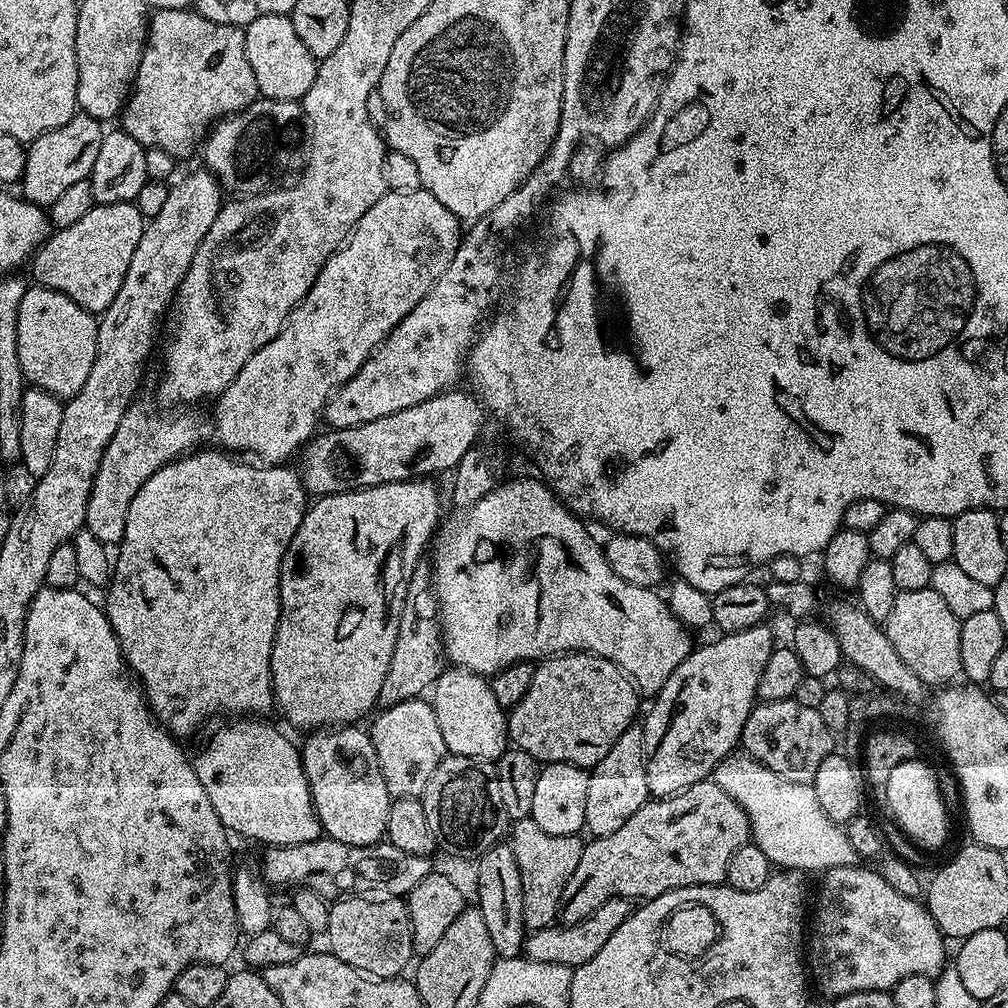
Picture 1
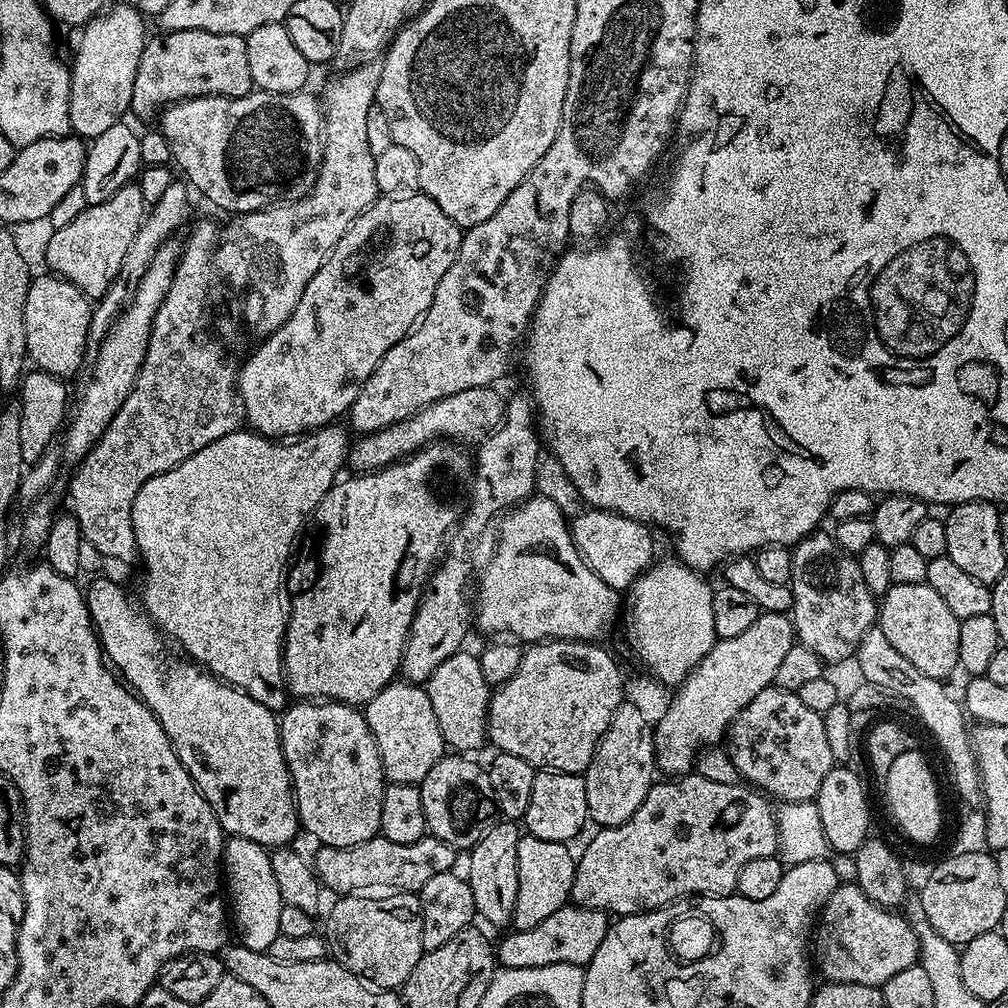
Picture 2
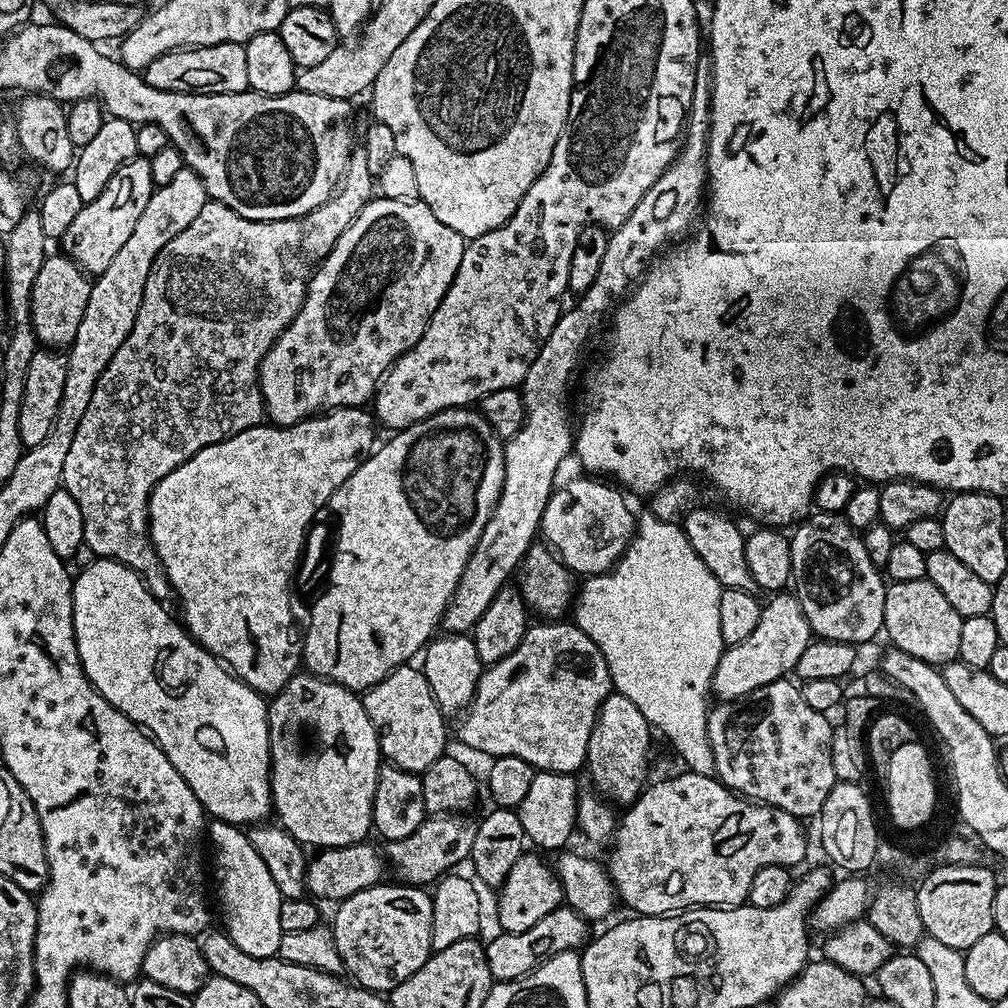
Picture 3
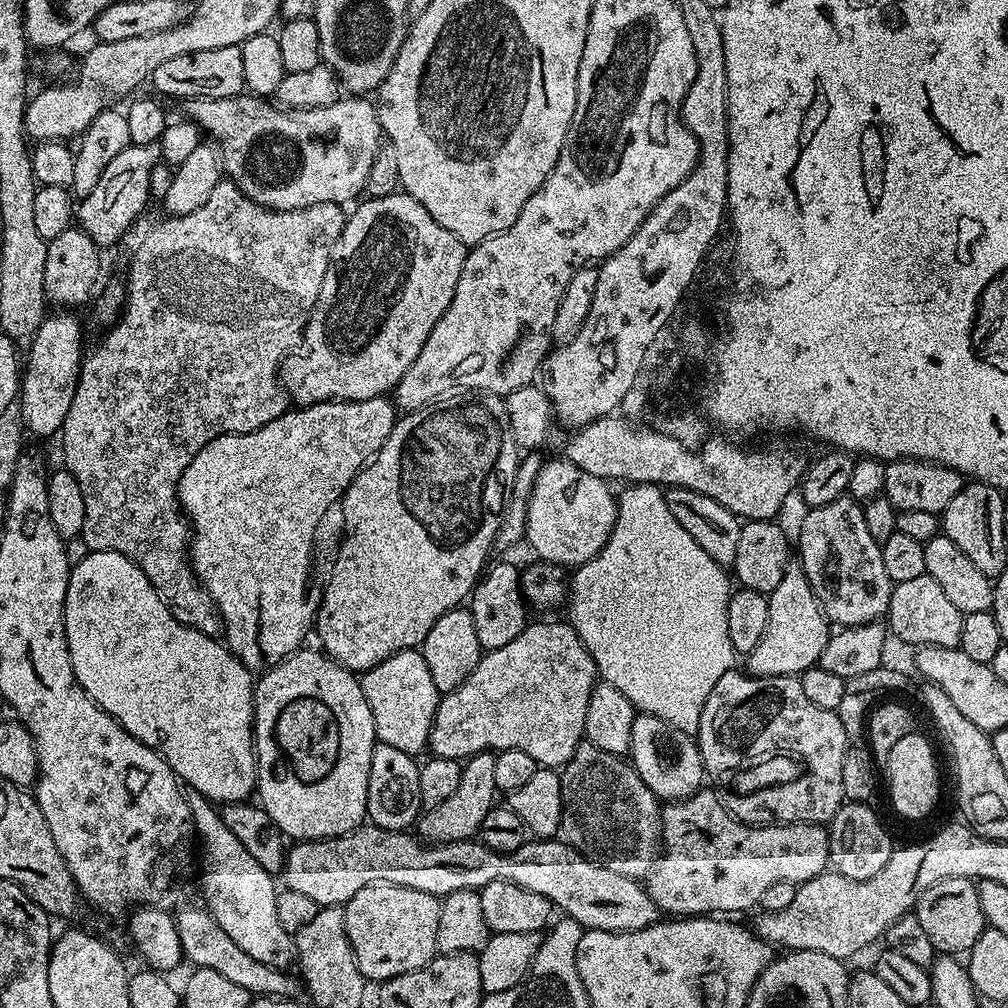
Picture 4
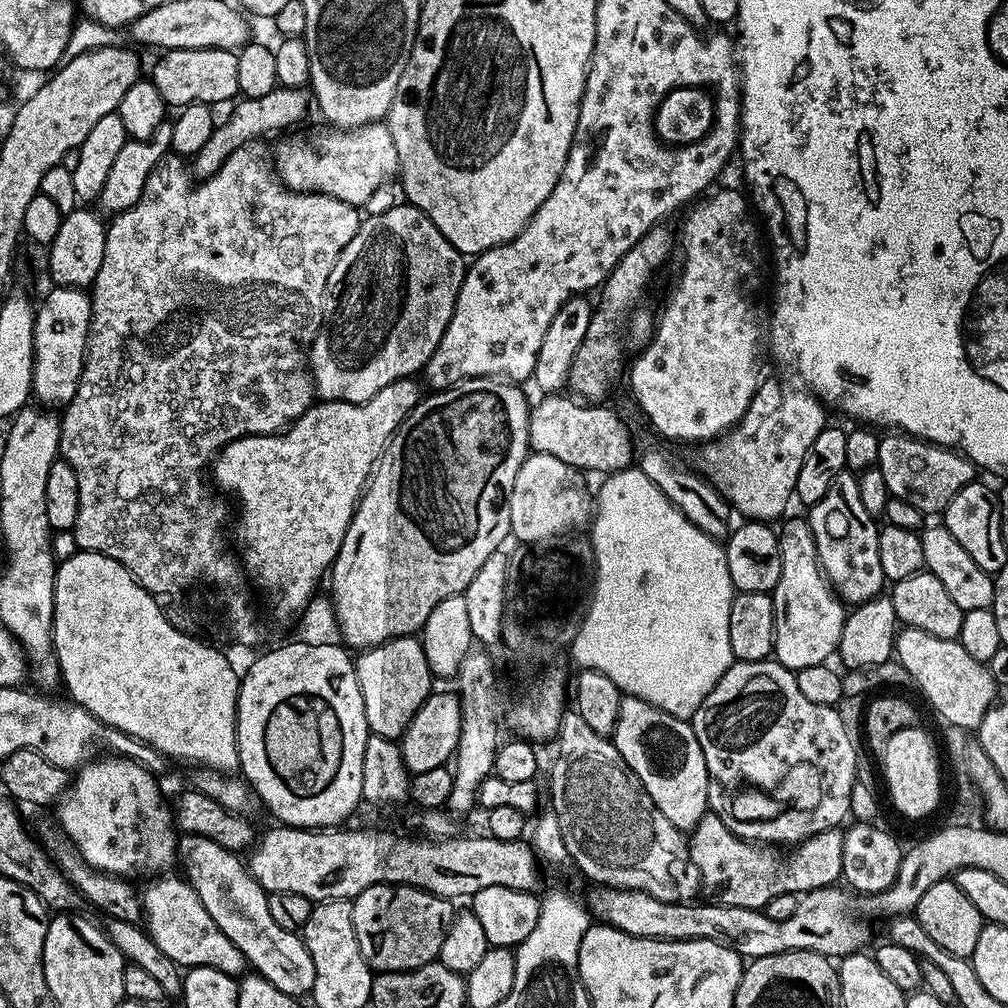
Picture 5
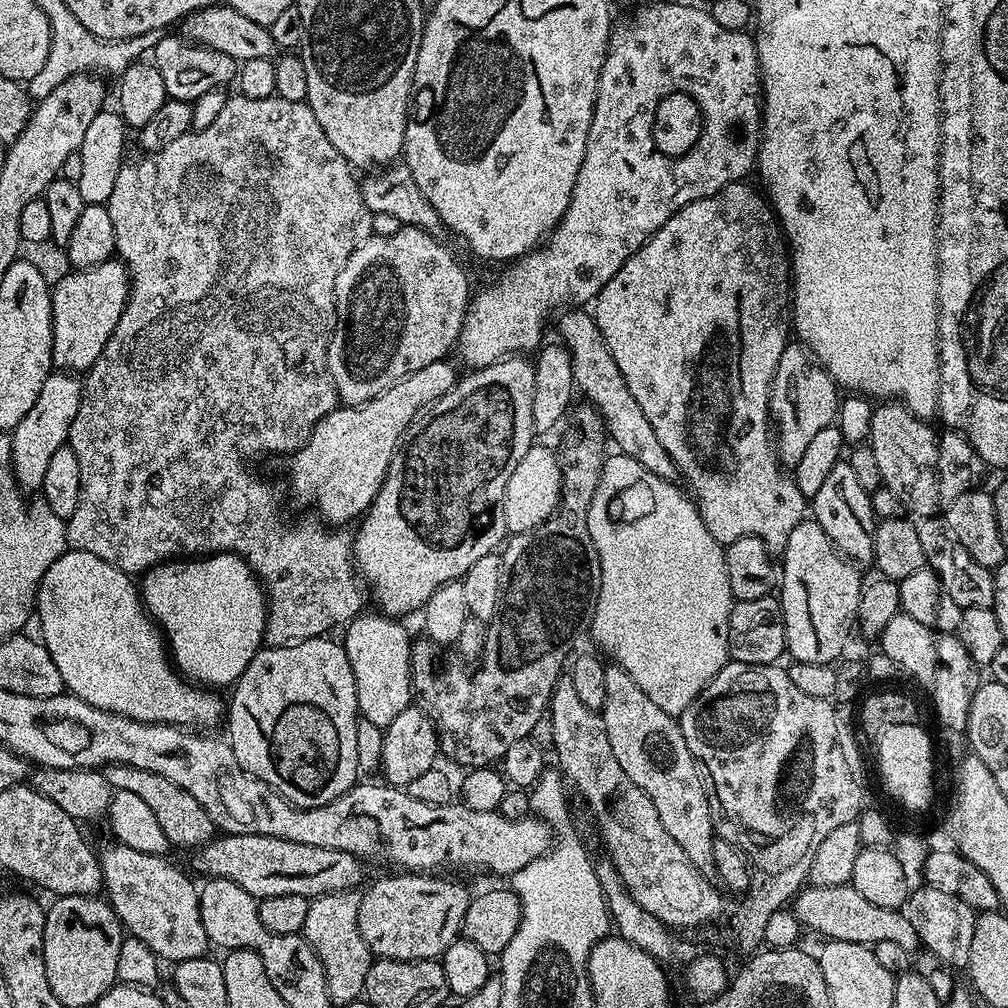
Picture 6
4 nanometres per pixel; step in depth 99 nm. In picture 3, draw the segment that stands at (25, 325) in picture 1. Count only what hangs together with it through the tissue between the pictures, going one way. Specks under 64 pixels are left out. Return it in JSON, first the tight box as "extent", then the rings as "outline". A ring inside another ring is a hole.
{"extent":[30,254,92,350],"outline":[[[49,254],[38,270],[38,279],[30,294],[30,314],[32,329],[37,341],[52,350],[67,349],[78,334],[78,325],[82,323],[82,314],[86,310],[86,301],[90,299],[92,280],[69,258],[63,254]]]}

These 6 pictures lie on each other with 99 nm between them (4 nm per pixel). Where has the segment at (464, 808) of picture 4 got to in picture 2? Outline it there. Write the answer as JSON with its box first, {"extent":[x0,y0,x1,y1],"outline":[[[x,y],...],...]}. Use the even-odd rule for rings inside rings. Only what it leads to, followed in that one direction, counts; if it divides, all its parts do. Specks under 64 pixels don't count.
{"extent":[314,834,457,894],"outline":[[[377,834],[358,846],[349,848],[317,847],[314,867],[321,885],[332,894],[364,894],[369,890],[390,892],[414,892],[419,894],[422,886],[434,878],[434,874],[451,872],[457,866],[457,849],[433,836],[426,834],[418,842],[403,844],[390,842],[386,837]]]}

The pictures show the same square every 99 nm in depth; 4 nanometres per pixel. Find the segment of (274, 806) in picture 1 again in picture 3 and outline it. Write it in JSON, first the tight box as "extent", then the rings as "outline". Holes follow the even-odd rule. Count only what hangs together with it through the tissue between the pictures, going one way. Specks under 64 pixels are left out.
{"extent":[72,558,272,826],"outline":[[[96,558],[79,573],[75,573],[72,581],[72,605],[74,606],[74,638],[78,646],[78,658],[84,667],[86,678],[126,718],[130,718],[140,728],[144,729],[155,740],[156,745],[170,758],[170,766],[186,778],[186,786],[194,790],[198,802],[209,817],[225,820],[228,824],[241,826],[255,826],[269,819],[272,807],[272,759],[270,758],[270,734],[268,733],[268,704],[265,697],[255,692],[249,684],[241,680],[235,672],[229,670],[217,657],[209,654],[195,638],[189,634],[187,628],[175,615],[164,609],[165,605],[157,600],[154,594],[142,582],[142,578],[134,570],[130,570],[122,562]]]}

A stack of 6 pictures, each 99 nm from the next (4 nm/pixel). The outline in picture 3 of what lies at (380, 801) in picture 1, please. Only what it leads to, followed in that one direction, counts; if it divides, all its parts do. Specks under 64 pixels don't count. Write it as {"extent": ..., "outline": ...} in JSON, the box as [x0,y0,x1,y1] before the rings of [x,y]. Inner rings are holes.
{"extent":[268,674,382,849],"outline":[[[297,674],[268,704],[272,759],[272,807],[275,819],[298,843],[313,849],[341,848],[369,839],[373,831],[374,790],[382,767],[380,733],[357,693],[323,676]]]}

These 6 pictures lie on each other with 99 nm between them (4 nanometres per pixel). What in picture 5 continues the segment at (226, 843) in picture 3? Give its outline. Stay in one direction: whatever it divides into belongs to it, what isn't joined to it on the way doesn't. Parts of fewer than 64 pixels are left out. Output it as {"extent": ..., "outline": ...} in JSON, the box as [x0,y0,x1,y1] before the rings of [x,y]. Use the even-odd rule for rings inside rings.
{"extent":[178,834,314,998],"outline":[[[184,834],[178,840],[178,864],[184,867],[183,875],[192,889],[202,898],[202,906],[210,913],[210,918],[218,922],[222,934],[242,950],[245,961],[252,964],[259,975],[265,976],[270,983],[278,986],[282,994],[290,994],[297,998],[309,995],[314,986],[314,958],[310,958],[310,950],[306,950],[303,939],[290,930],[282,930],[278,922],[270,914],[268,893],[252,896],[252,892],[244,892],[244,896],[232,896],[232,900],[224,900],[224,904],[212,904],[212,888],[256,888],[260,883],[248,871],[248,865],[237,853],[226,846],[220,846],[210,838],[202,838]]]}

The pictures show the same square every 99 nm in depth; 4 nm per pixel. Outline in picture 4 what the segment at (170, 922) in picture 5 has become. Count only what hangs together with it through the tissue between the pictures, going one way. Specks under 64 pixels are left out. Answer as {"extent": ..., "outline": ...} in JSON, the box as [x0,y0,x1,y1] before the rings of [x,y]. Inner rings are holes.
{"extent":[176,907,302,998],"outline":[[[203,907],[200,908],[188,908],[184,913],[179,913],[176,916],[176,925],[178,926],[178,938],[182,938],[182,948],[184,950],[184,960],[190,962],[193,960],[193,965],[196,968],[205,968],[206,970],[218,970],[218,974],[222,974],[225,976],[229,982],[234,982],[237,986],[242,986],[242,990],[246,990],[247,992],[252,993],[253,997],[259,998],[261,996],[279,996],[281,998],[296,998],[299,997],[299,992],[301,995],[302,992],[302,984],[299,979],[295,975],[291,976],[291,971],[285,970],[283,968],[275,968],[274,966],[266,966],[266,962],[258,962],[256,959],[252,957],[251,954],[246,954],[246,950],[242,950],[242,946],[238,946],[238,942],[234,942],[234,938],[230,938],[230,934],[226,934],[226,930],[222,930],[222,926],[218,926],[218,922],[213,916],[208,913]]]}

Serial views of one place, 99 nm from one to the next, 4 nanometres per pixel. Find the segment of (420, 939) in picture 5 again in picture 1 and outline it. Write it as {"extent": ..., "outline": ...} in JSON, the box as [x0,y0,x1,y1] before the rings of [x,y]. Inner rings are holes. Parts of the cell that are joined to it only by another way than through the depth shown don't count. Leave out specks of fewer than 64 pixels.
{"extent":[326,894,414,978],"outline":[[[349,894],[337,899],[330,907],[326,939],[327,951],[369,978],[399,977],[403,973],[400,971],[414,960],[410,914],[407,903],[400,898]]]}

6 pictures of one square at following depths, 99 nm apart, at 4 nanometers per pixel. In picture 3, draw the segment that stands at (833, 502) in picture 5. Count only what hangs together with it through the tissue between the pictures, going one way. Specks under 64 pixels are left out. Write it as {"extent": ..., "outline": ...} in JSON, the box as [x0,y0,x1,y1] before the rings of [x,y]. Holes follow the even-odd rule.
{"extent":[790,510,886,646],"outline":[[[819,510],[801,519],[794,531],[796,533],[790,536],[790,584],[793,589],[796,587],[795,598],[802,606],[802,614],[812,628],[813,637],[853,646],[877,639],[884,627],[886,580],[881,569],[870,562],[863,535],[852,528],[841,513]]]}

